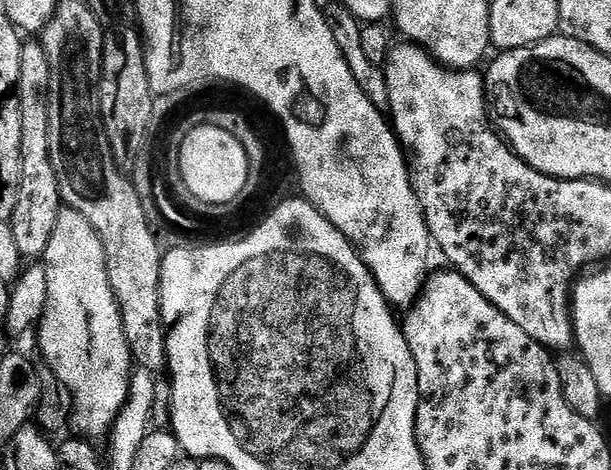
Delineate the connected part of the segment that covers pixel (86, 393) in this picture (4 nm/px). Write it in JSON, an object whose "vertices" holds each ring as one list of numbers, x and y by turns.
{"vertices":[[67,206,61,207,54,234,42,257,42,264,48,283,48,301,38,323,43,363,52,368,71,396,71,427,76,427,81,432,77,433,84,438,107,437,127,401,134,361,126,342,120,307,108,281,108,259,104,247,99,234,92,229,81,212]]}

